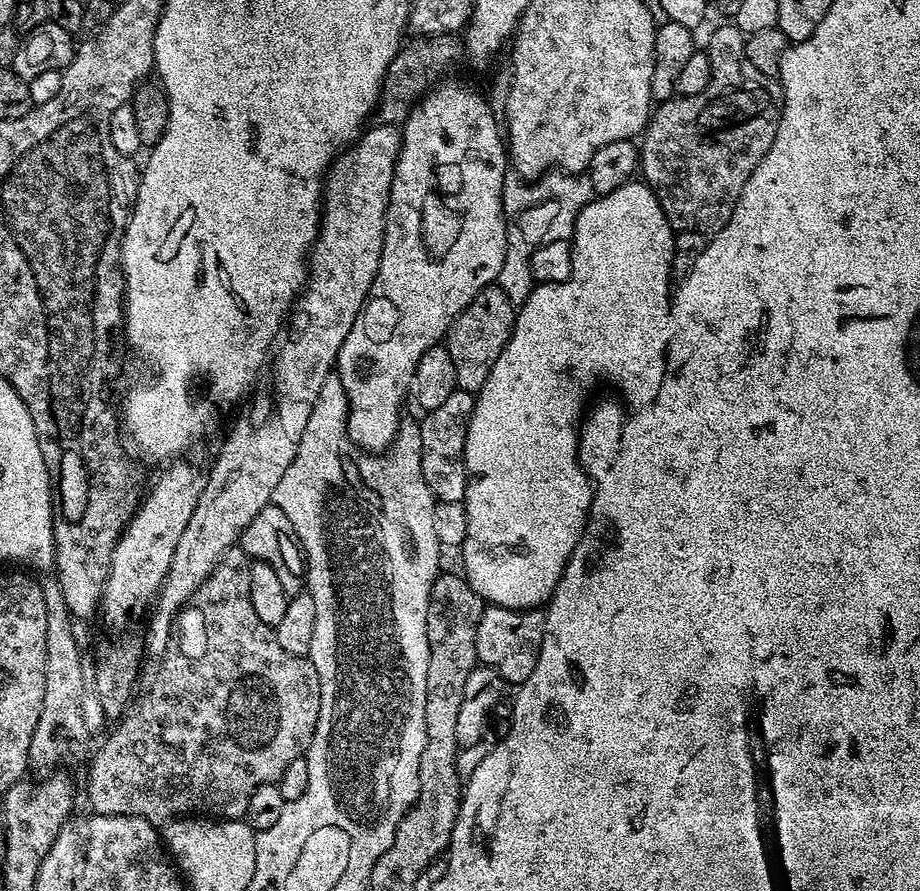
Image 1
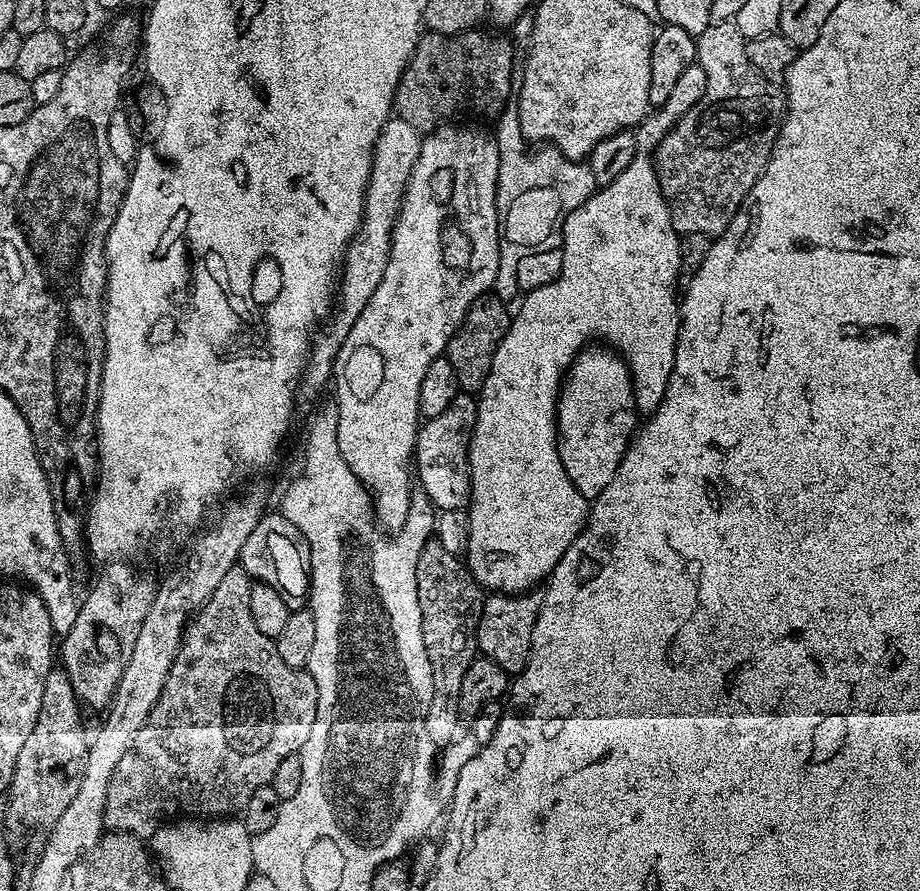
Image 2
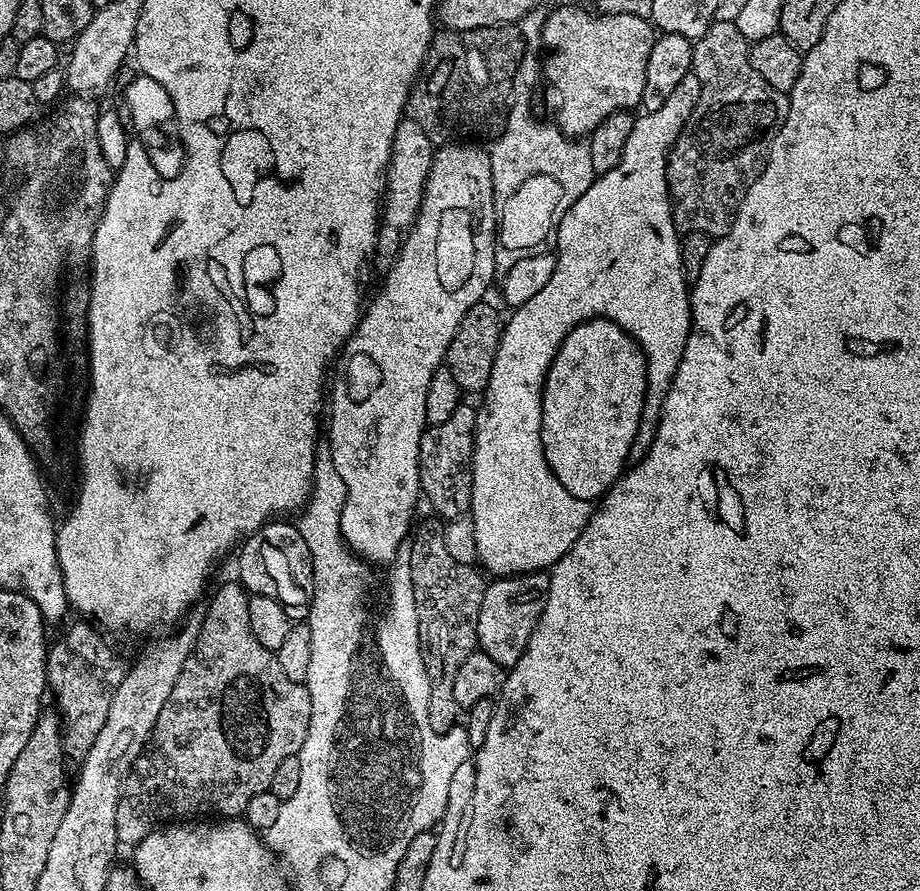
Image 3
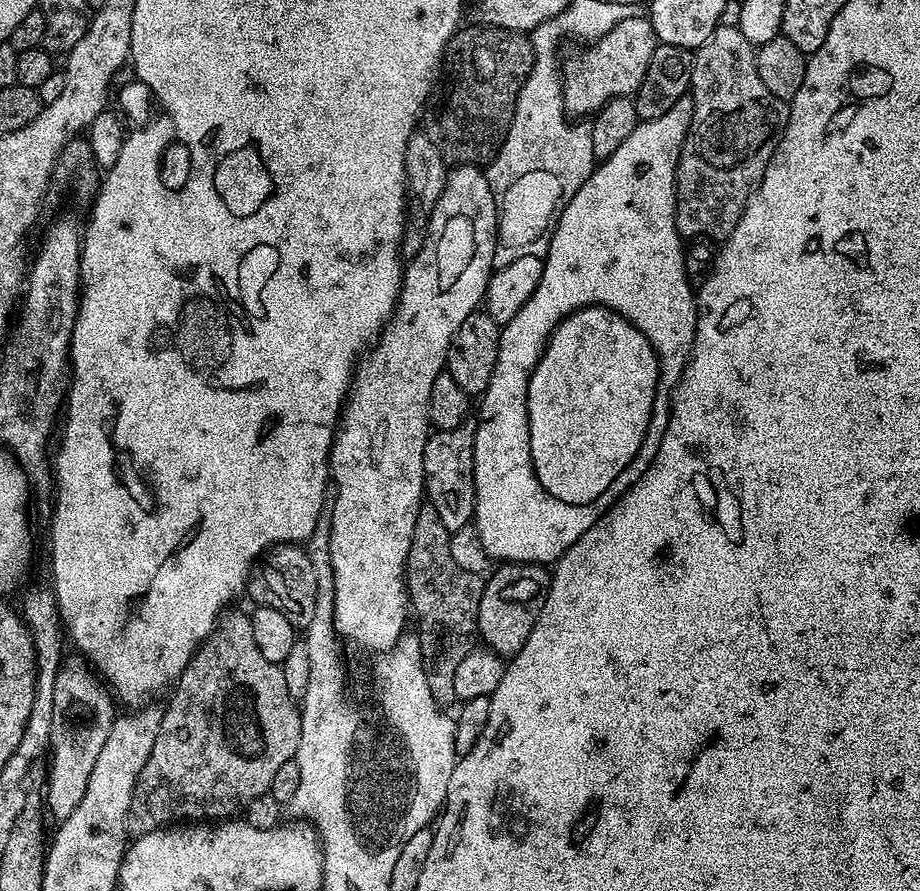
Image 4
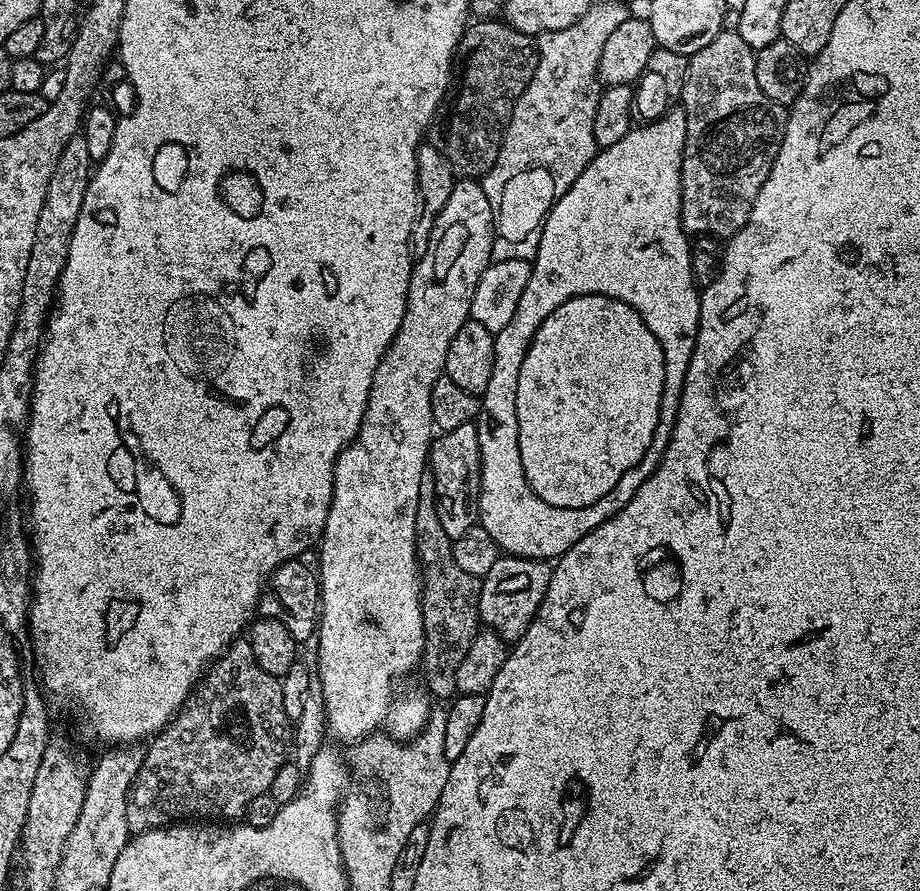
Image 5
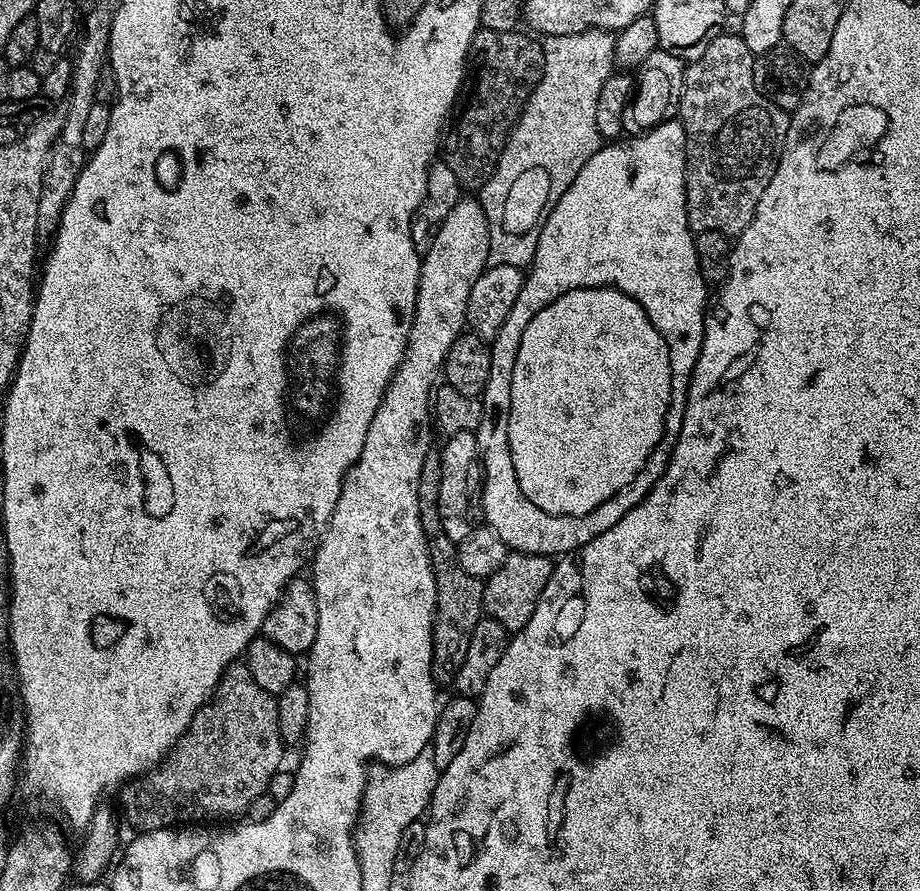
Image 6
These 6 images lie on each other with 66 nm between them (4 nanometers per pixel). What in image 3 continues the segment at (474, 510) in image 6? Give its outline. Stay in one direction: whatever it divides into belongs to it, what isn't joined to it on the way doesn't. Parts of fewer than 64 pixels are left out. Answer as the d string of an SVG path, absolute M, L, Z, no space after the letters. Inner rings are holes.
M462 402L446 422L428 424L418 450L420 491L437 517L445 521L469 515L472 506L472 455L476 441L477 409Z

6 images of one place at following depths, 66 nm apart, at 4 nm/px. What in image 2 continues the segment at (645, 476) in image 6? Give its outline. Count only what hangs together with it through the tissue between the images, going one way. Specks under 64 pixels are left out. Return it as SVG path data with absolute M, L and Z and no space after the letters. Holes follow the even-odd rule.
M697 62L686 66L686 71L678 78L678 82L670 93L670 98L666 98L666 102L653 107L645 116L644 121L636 125L634 129L636 156L630 162L630 166L626 166L626 170L622 170L622 174L618 174L618 178L614 178L614 182L597 187L590 199L582 202L582 206L578 206L578 210L574 210L568 215L564 223L560 276L554 278L554 282L550 282L546 286L538 286L538 290L527 293L519 301L519 304L521 303L520 309L517 312L515 309L498 350L494 350L494 362L490 362L490 374L478 393L476 425L472 431L472 441L468 451L470 474L472 475L472 498L466 509L470 522L470 542L466 553L466 567L472 573L473 580L478 581L480 587L485 590L491 590L496 594L524 594L535 589L539 580L540 583L547 581L548 577L552 575L554 566L558 566L562 554L566 554L566 550L574 542L576 535L584 529L584 523L588 520L589 497L582 495L574 486L574 482L570 482L570 478L560 461L560 452L556 449L556 400L560 397L561 383L568 367L576 359L576 355L583 352L585 347L593 342L603 342L619 352L624 361L628 363L628 369L632 375L632 389L636 395L637 405L641 409L655 409L666 394L666 386L670 382L670 374L674 370L674 354L680 333L680 300L678 299L678 288L676 292L676 279L682 276L682 269L680 267L680 236L670 222L668 207L662 198L662 190L658 186L658 174L656 173L653 153L662 142L662 138L666 138L666 134L682 118L682 114L686 114L696 105L698 98L702 98L702 94L706 94L706 70L702 70L702 66Z

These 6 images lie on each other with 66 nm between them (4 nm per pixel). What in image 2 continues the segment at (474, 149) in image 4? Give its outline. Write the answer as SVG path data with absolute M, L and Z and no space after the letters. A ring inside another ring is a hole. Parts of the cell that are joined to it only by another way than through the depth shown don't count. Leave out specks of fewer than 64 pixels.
M473 30L471 32L459 32L458 34L438 34L437 32L425 31L421 35L420 40L416 43L416 49L414 54L410 58L410 62L406 66L406 70L402 74L402 78L398 82L396 87L396 97L392 100L392 107L395 115L399 119L410 122L410 126L414 126L422 134L427 134L434 128L440 127L441 124L451 121L452 116L460 116L463 112L473 112L476 116L492 116L491 118L499 118L504 113L505 108L509 107L510 101L514 96L514 72L512 76L512 67L517 67L518 56L516 60L516 52L512 49L512 44L504 36L492 36L488 37L486 33L480 32L484 30Z

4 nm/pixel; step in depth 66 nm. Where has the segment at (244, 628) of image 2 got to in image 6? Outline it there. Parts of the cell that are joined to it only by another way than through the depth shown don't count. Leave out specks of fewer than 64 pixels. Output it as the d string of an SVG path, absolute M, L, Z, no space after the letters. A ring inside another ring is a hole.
M243 663L231 664L220 685L212 693L212 699L194 714L190 726L180 736L180 741L170 749L167 756L135 782L123 785L124 816L137 833L153 832L159 828L184 826L189 822L204 822L208 815L232 816L235 812L247 813L254 798L265 795L270 778L281 771L280 759L286 745L280 737L278 706L271 696L250 674Z

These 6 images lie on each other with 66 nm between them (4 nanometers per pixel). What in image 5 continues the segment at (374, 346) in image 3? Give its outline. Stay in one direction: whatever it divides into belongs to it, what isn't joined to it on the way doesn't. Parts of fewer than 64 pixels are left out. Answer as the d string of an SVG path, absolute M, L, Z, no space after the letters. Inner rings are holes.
M472 178L457 179L450 198L446 198L446 206L442 206L442 210L437 214L431 228L432 237L428 240L428 249L421 256L419 253L418 259L412 266L406 314L402 318L402 326L398 330L394 342L386 350L386 354L374 374L374 382L370 386L370 398L366 406L366 414L362 418L360 433L347 448L342 450L342 454L336 459L334 482L332 483L332 505L328 511L324 533L320 535L318 541L318 549L320 548L320 568L318 567L320 615L318 617L318 631L314 637L314 645L316 644L314 676L318 681L318 691L324 698L327 733L338 740L348 740L347 742L355 742L373 735L377 730L383 729L380 727L387 720L389 728L387 731L393 737L411 738L419 736L424 731L424 725L428 723L430 711L430 704L427 704L420 696L408 696L405 700L392 704L392 695L396 692L395 680L399 676L410 675L415 668L417 671L424 654L424 627L422 626L422 606L420 605L420 559L416 556L416 543L414 542L414 514L420 497L422 474L426 471L428 463L428 448L434 439L434 425L430 414L430 390L434 390L434 382L438 382L438 378L444 375L446 350L450 350L450 342L454 342L454 334L458 334L458 330L462 330L462 326L470 319L470 302L474 298L478 278L482 278L482 274L492 260L494 221L490 198L486 198L483 183Z

